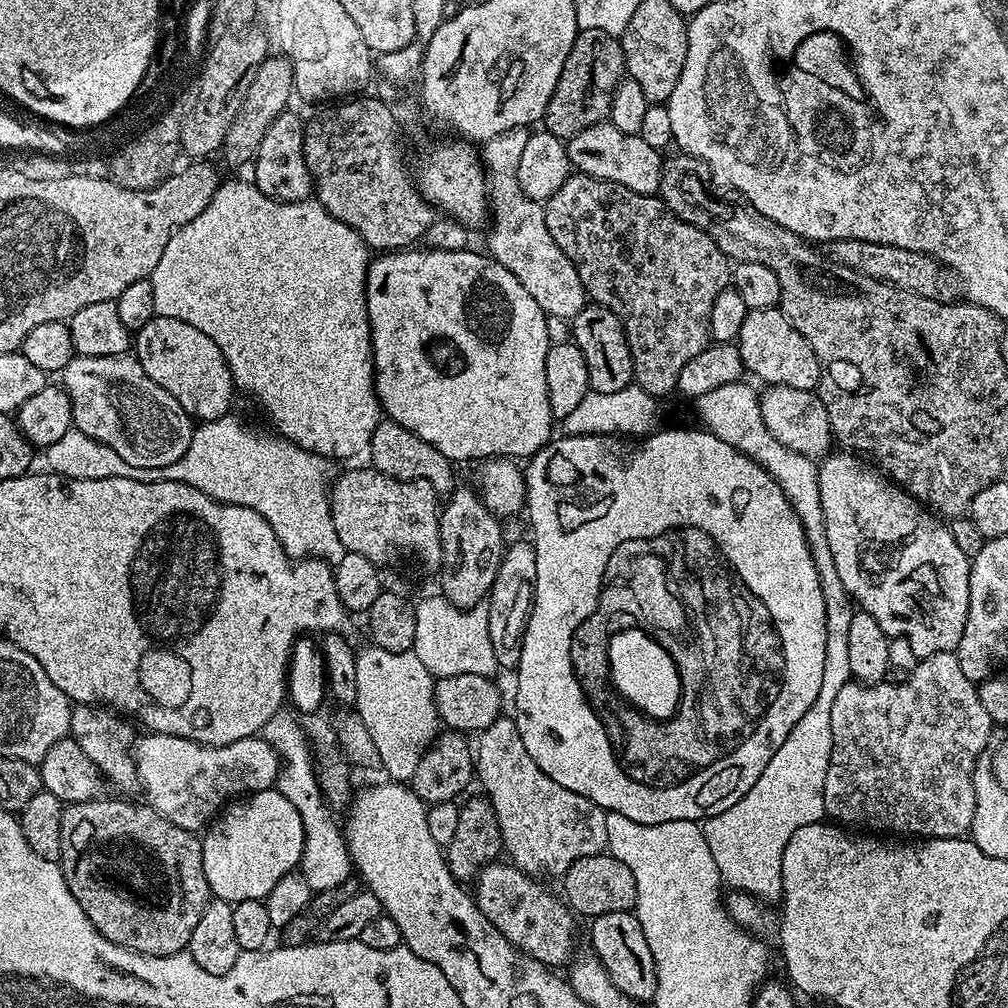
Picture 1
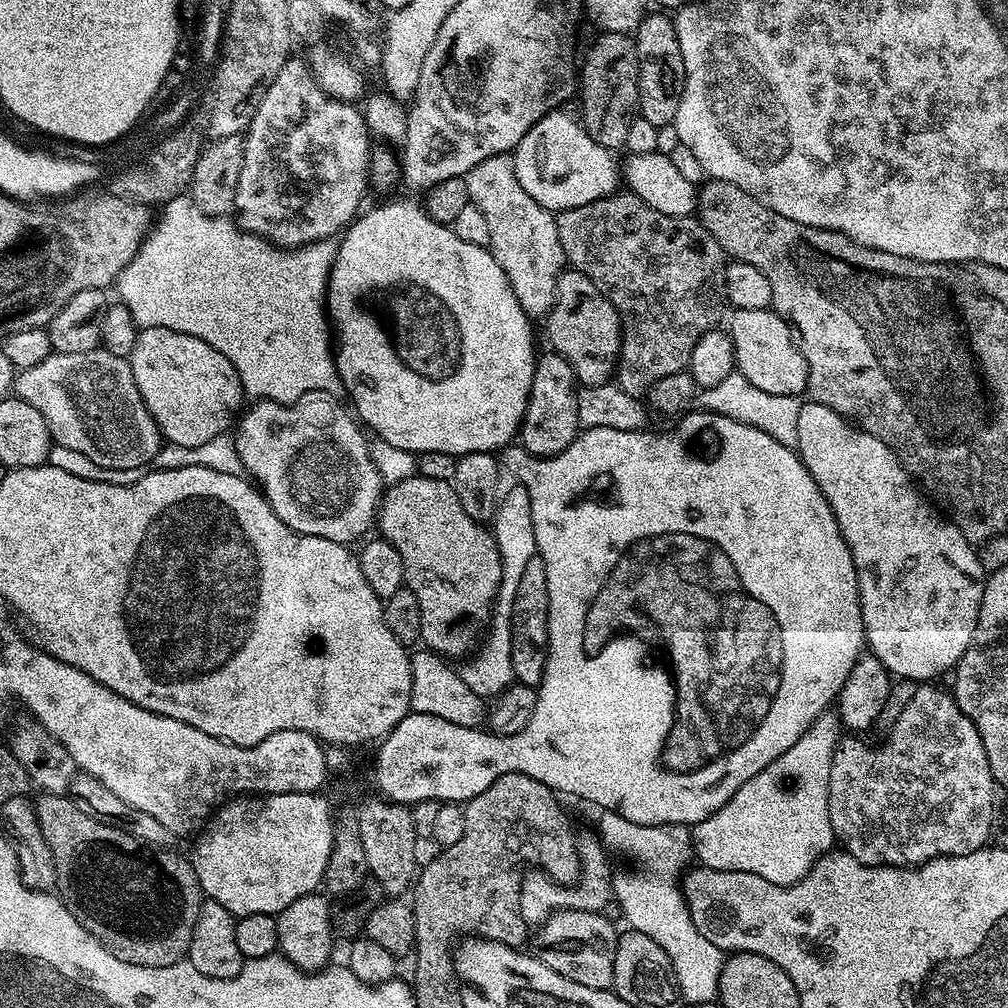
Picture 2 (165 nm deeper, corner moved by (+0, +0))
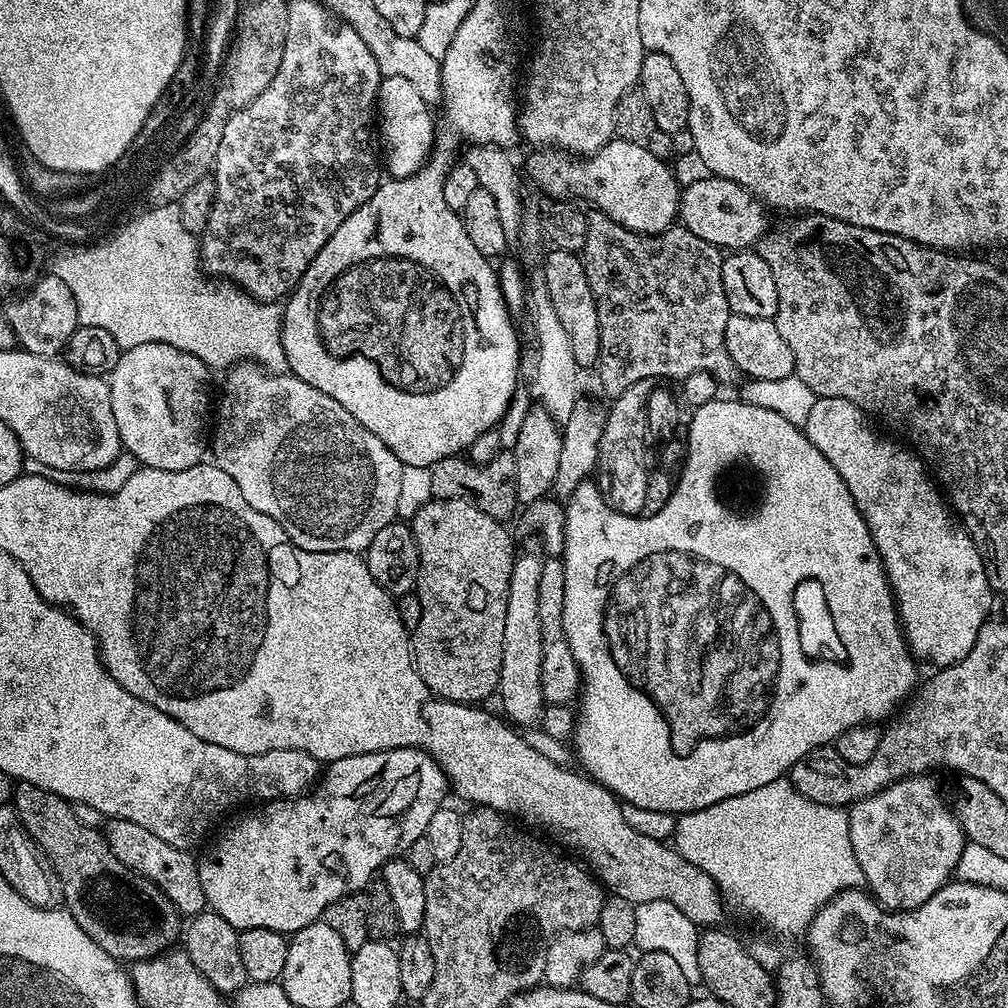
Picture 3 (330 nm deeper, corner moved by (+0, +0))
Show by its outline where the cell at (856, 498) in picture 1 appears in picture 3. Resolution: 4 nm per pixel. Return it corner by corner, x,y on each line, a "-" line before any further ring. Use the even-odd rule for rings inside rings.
822,396
814,402
810,418
806,418
802,427
810,442
818,446
826,462
830,462
830,466
842,474
842,482
846,482
858,510
868,524
892,587
896,613
900,616
900,626
908,641
908,651
917,661
929,660
936,664
932,666
937,669
947,668
970,654
970,646
974,646
978,630
982,630
990,618
991,612
988,611
992,608
994,593
976,543
938,491
937,481
930,475
924,461
911,447
895,439
892,441
879,436
868,423
869,417
853,402
846,398

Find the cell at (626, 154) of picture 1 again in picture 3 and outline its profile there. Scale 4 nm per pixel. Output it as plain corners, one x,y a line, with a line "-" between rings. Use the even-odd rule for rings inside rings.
710,175
705,180
686,185
680,193
678,213
683,227
689,228
698,238
715,244
721,250
748,250
759,245
764,233
769,231
768,212
763,200
750,190
738,186
721,176

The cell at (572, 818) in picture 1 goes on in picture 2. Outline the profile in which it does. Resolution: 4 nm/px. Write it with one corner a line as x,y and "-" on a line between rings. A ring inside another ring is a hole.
593,834
593,836
583,836
581,835
578,840
578,847
580,849
580,879
575,886
569,886
567,884
560,884
556,880
551,880
544,872
539,870
528,870
524,873
524,881
522,882
522,886
520,887
520,909
522,910
522,918
525,922
530,926
539,926
544,923
545,920
548,919
549,916
552,915
553,912
562,909
562,908
573,908
574,910
584,910
586,912
600,912
604,910
604,907
607,906
608,900
610,904
610,897
614,892
614,871
612,872
612,868
608,865
608,856
609,853
606,851
605,845
602,843
601,837
599,835

